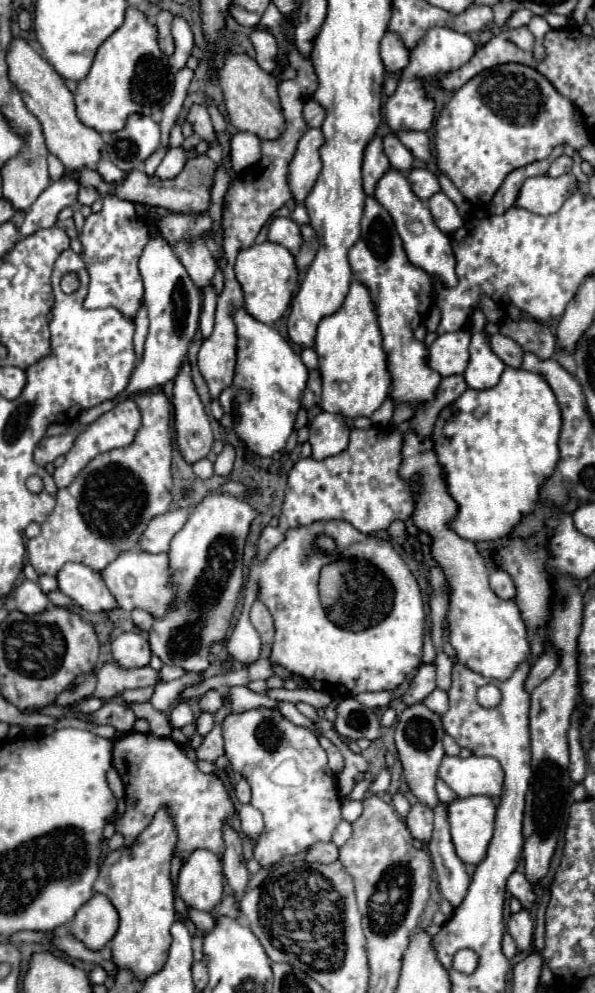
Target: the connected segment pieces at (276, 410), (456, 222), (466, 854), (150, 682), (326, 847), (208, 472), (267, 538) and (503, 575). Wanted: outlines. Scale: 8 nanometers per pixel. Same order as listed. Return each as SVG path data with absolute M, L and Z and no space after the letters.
M237 308L233 312L233 320L237 326L237 364L233 378L233 388L237 392L233 430L251 452L273 456L275 452L283 452L285 442L293 432L309 370L275 328L255 320L245 312L245 308Z
M437 192L435 196L431 196L427 200L427 206L431 210L431 216L433 216L435 226L443 234L453 234L455 230L459 230L463 226L463 218L459 216L457 206L443 192Z
M489 796L459 798L447 804L451 838L457 856L465 864L477 866L487 854L493 836L495 804Z
M111 662L111 664L105 664L97 672L97 690L93 692L93 696L111 700L113 696L121 694L123 690L143 688L143 686L157 686L159 682L161 682L159 672L153 670L151 666L125 670L121 666L117 666L115 662Z
M317 842L307 850L307 862L331 864L339 858L339 848L333 842Z
M203 458L203 460L199 460L199 462L193 464L193 472L195 472L195 476L199 480L207 480L207 478L213 476L213 464L207 458Z
M447 376L441 380L437 398L431 402L419 404L417 414L403 422L395 432L387 428L369 428L369 430L353 430L349 438L347 450L337 456L329 456L325 460L301 458L293 464L289 472L289 482L285 488L283 512L279 516L277 528L265 528L259 538L257 556L263 560L271 548L275 548L289 528L299 528L313 524L317 520L345 520L353 524L363 534L373 534L385 530L393 520L407 520L415 510L415 496L411 486L399 478L401 464L401 444L407 430L417 430L421 436L429 436L433 424L437 422L439 412L453 404L463 392L467 384L463 376Z
M493 570L489 576L491 590L501 598L501 600L513 600L515 598L515 584L511 576L503 570Z

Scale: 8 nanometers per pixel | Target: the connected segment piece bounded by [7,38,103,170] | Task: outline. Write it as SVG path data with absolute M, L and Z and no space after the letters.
M23 38L11 40L7 50L7 68L11 84L21 92L29 112L41 122L47 150L55 154L67 170L75 170L75 166L95 166L101 158L103 140L97 130L85 126L77 118L73 94L65 86L65 80L55 72L55 68Z

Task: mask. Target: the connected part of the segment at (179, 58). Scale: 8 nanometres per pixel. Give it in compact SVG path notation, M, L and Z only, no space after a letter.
M175 18L173 20L173 38L175 38L175 54L171 56L173 60L173 70L181 70L187 64L187 58L191 56L193 50L193 32L189 28L189 24L183 18Z

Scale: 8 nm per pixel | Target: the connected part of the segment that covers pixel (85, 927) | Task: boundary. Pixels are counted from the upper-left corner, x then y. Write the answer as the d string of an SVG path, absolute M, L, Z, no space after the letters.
M95 894L83 908L75 914L69 928L75 940L81 940L89 950L101 950L117 932L119 914L111 900L103 894Z

